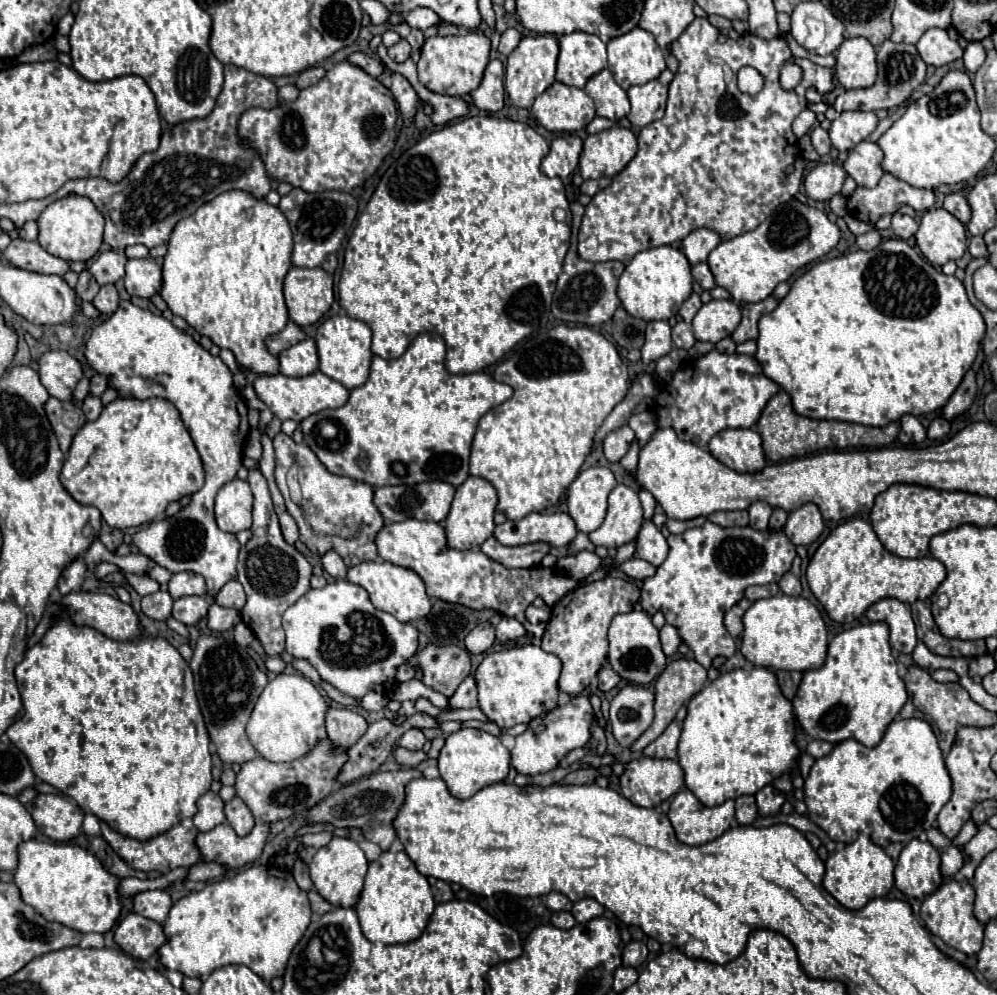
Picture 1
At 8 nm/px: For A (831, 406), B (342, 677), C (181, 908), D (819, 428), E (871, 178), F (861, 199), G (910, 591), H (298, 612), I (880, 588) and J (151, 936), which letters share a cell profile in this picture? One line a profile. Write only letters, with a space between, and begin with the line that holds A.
A
B H
C
D
E
F
G I
J

